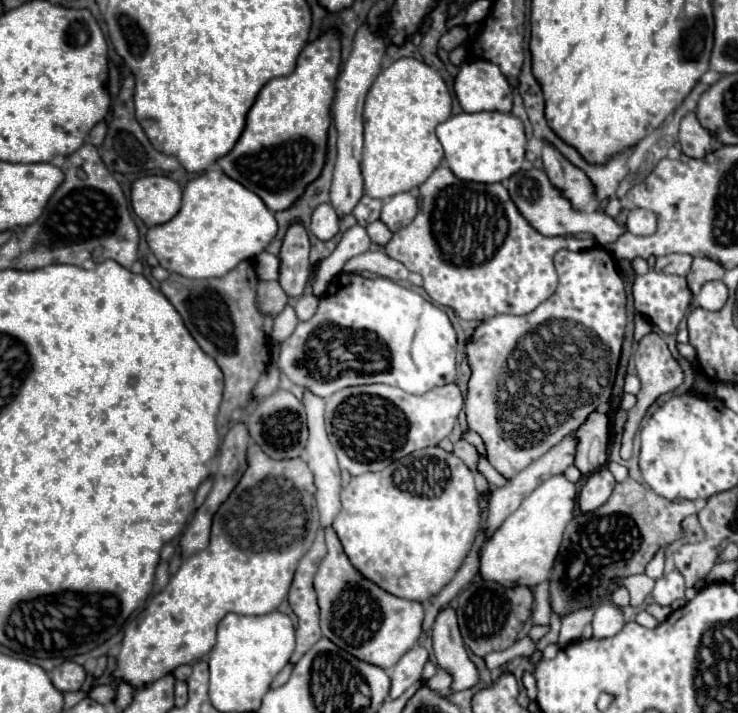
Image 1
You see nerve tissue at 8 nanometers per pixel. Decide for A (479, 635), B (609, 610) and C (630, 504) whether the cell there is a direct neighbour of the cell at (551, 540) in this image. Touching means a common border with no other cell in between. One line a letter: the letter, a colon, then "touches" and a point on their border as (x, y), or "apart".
A: touches (507, 586)
B: apart
C: touches (560, 545)

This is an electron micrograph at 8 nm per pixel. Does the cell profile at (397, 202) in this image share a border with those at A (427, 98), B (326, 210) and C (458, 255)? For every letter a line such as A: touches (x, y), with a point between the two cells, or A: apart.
A: touches (397, 193)
B: apart
C: touches (415, 215)

